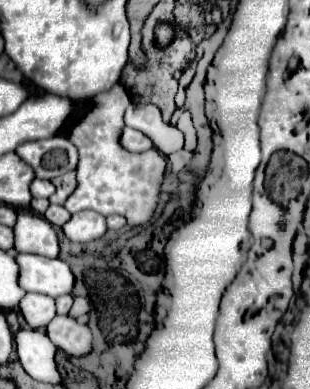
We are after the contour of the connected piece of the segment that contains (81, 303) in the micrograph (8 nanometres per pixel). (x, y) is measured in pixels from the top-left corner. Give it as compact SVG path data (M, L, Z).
M75 298L73 306L71 306L71 310L69 310L69 316L71 316L71 318L79 318L79 316L87 314L89 308L91 308L91 304L89 304L87 298Z

